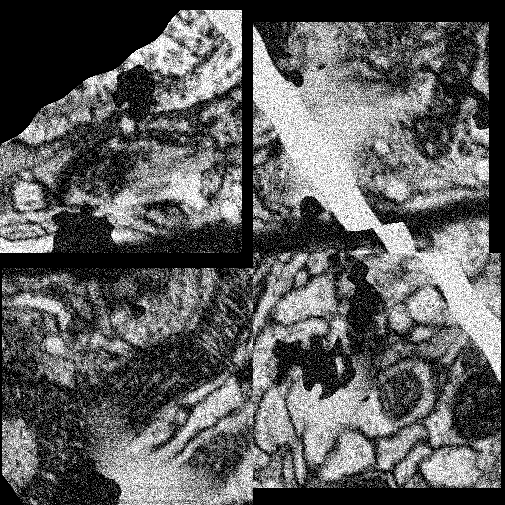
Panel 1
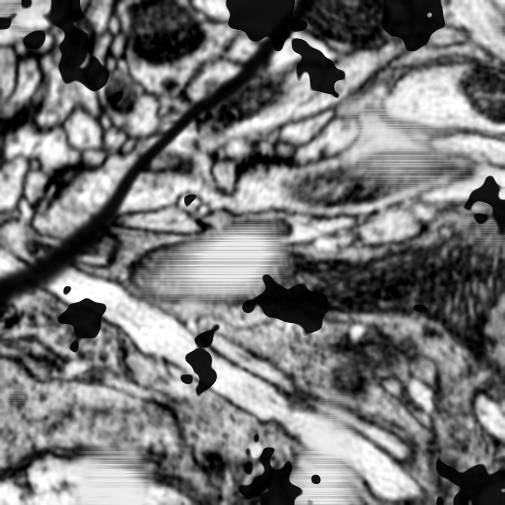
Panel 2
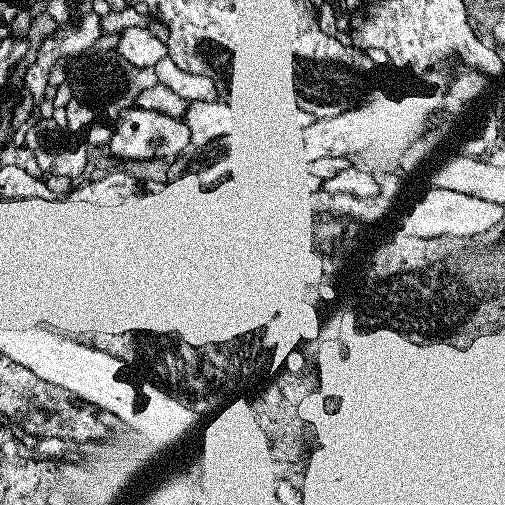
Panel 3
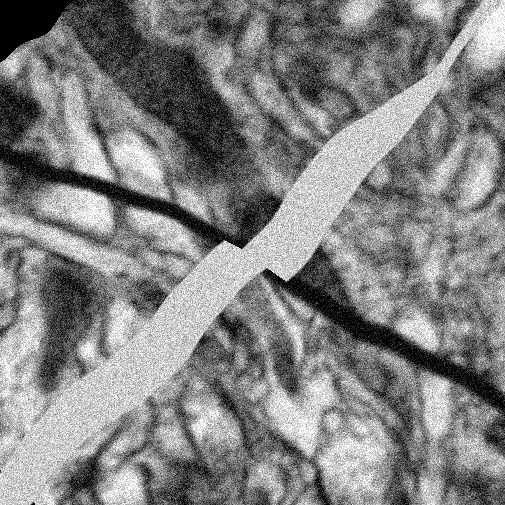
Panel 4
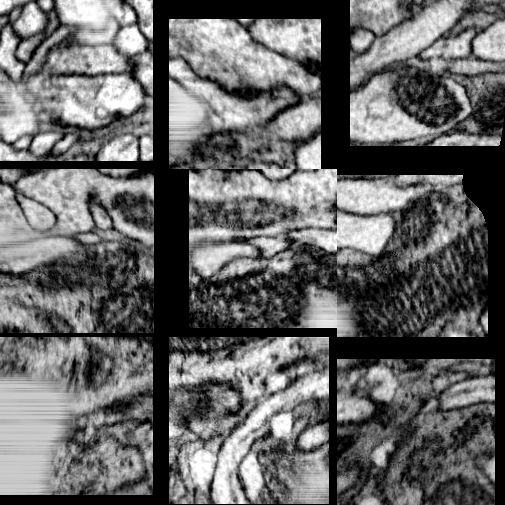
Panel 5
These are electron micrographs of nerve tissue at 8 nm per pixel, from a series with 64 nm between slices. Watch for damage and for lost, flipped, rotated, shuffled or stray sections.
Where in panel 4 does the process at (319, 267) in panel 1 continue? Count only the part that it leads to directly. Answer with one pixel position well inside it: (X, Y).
(309, 364)

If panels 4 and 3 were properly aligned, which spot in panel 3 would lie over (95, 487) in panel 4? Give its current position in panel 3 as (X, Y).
(144, 31)

